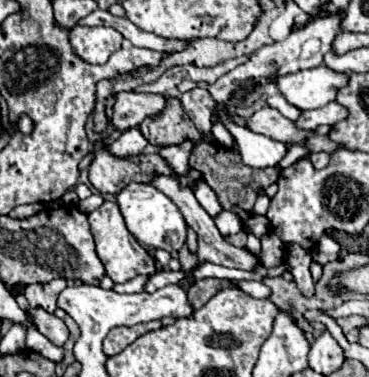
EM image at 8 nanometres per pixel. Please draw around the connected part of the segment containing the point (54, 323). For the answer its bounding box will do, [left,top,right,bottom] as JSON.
[31,308,69,346]

